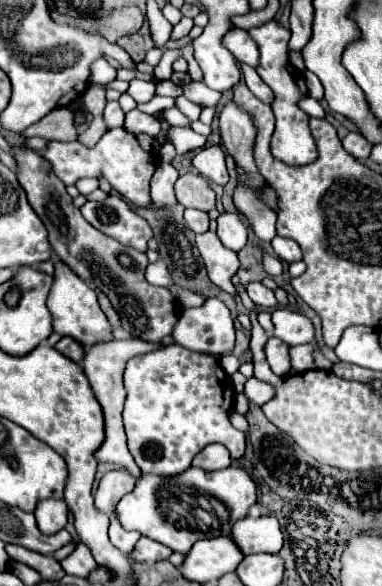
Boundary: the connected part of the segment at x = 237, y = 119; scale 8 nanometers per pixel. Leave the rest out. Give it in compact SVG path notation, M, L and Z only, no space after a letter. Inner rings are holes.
M228 103L220 111L220 135L222 143L236 159L236 165L240 165L244 171L250 173L250 185L262 185L264 177L258 173L252 157L256 129L252 125L250 115L246 115L234 103Z

